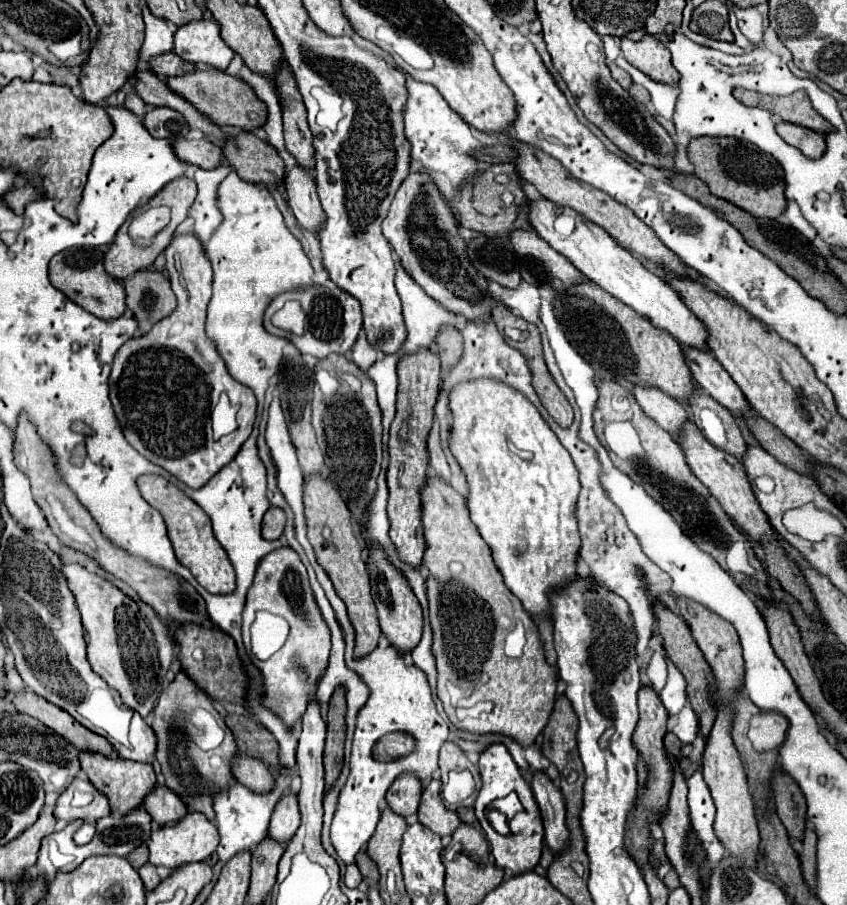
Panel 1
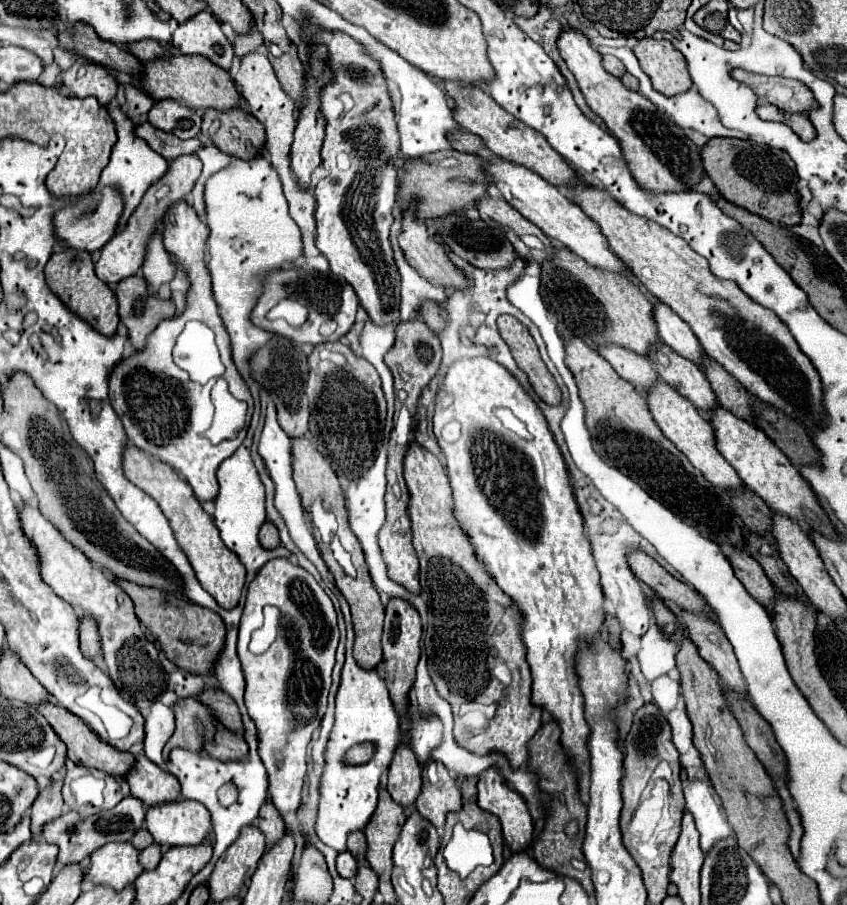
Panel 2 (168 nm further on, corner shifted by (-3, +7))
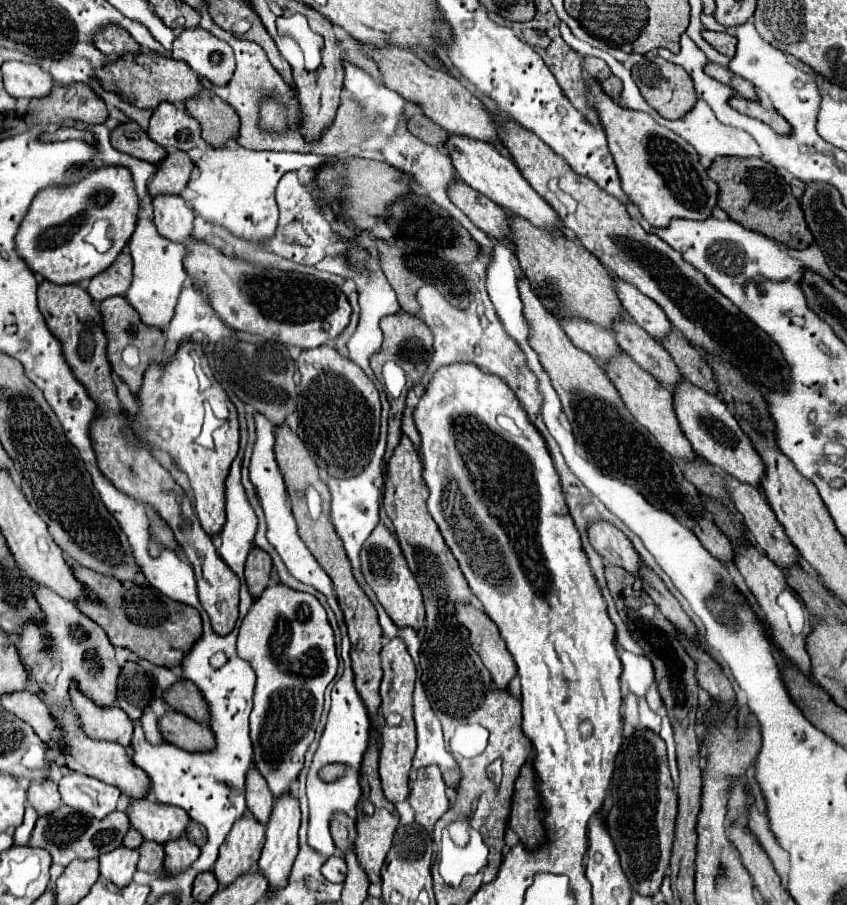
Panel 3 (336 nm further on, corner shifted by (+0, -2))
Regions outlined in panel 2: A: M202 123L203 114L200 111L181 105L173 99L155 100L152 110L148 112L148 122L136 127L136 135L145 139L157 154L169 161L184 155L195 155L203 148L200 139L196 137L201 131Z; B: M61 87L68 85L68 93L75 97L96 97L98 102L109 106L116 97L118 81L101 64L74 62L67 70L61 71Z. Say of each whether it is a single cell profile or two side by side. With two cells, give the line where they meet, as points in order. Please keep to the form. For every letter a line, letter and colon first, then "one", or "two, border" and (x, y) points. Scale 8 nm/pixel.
A: two, border (148, 122), (180, 138), (195, 137)
B: one

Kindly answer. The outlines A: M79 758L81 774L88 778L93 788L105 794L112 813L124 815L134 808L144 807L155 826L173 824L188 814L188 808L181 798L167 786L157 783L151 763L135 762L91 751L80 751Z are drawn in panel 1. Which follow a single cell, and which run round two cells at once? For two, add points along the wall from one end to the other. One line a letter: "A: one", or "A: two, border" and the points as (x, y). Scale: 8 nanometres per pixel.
A: two, border (156, 782), (153, 788), (142, 798), (142, 806)

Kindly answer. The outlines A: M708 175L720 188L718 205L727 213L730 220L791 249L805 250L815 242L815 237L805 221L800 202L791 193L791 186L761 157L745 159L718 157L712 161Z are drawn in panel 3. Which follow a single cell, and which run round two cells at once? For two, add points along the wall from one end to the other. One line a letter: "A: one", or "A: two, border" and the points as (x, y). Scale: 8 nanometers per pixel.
A: one

